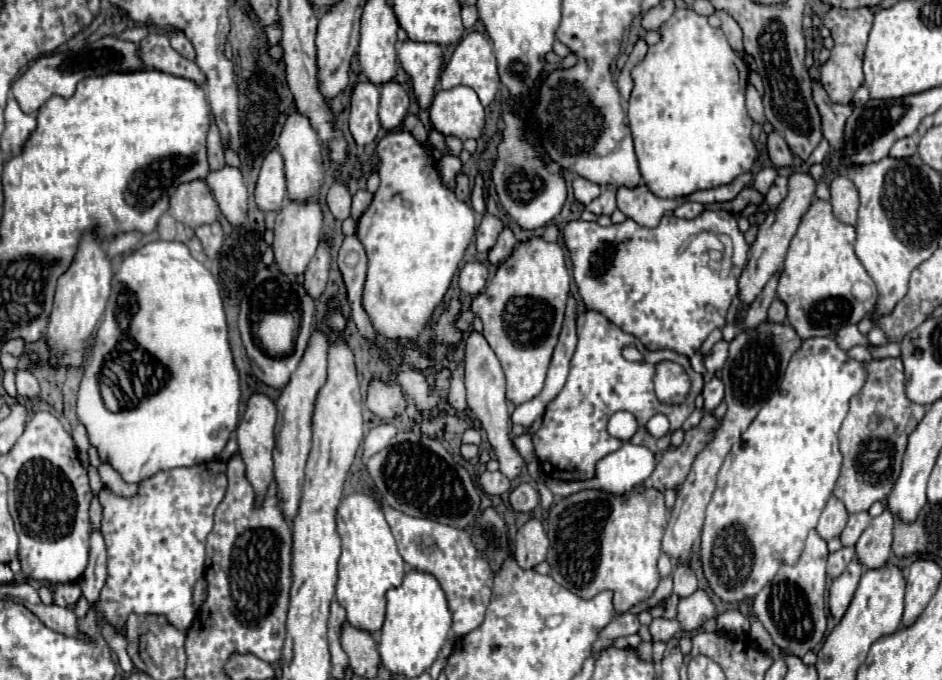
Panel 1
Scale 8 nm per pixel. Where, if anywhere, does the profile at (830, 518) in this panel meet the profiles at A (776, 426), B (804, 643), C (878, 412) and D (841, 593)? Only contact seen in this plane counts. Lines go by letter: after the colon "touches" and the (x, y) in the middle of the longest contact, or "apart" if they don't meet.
A: touches (821, 512)
B: touches (820, 536)
C: touches (842, 503)
D: apart

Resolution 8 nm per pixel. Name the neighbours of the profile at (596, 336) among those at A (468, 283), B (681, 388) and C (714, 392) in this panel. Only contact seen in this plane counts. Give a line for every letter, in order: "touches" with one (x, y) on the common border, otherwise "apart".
A: apart
B: touches (653, 382)
C: touches (703, 385)

